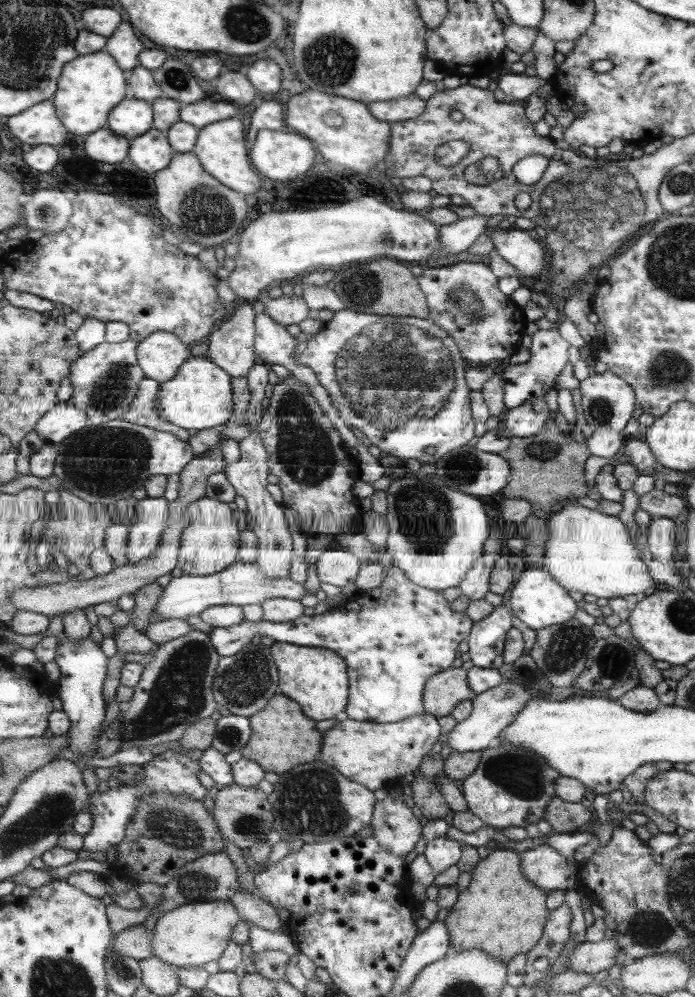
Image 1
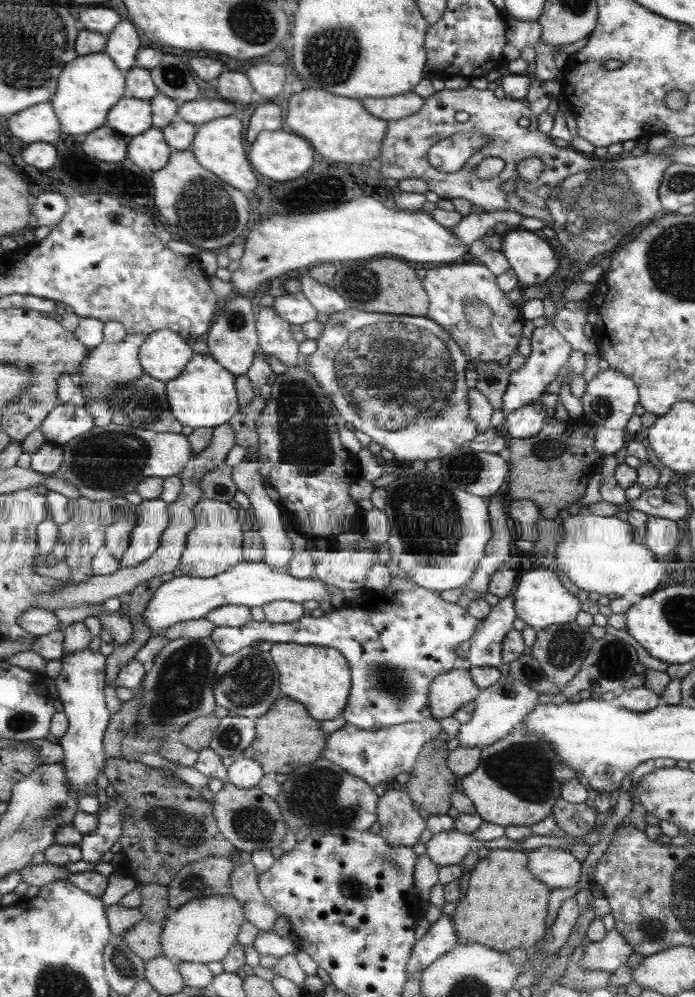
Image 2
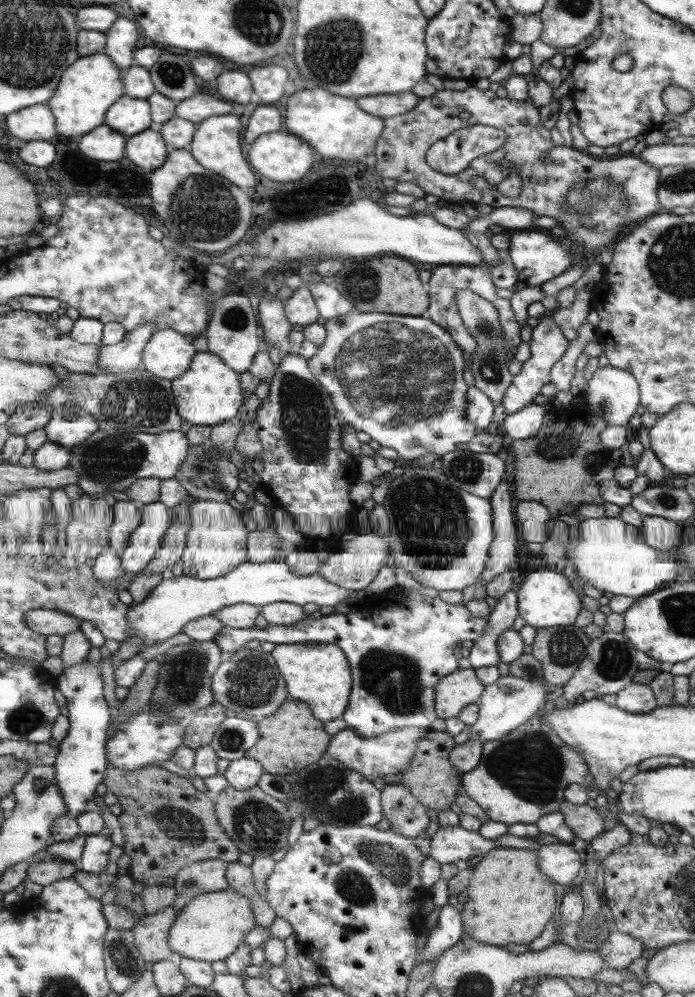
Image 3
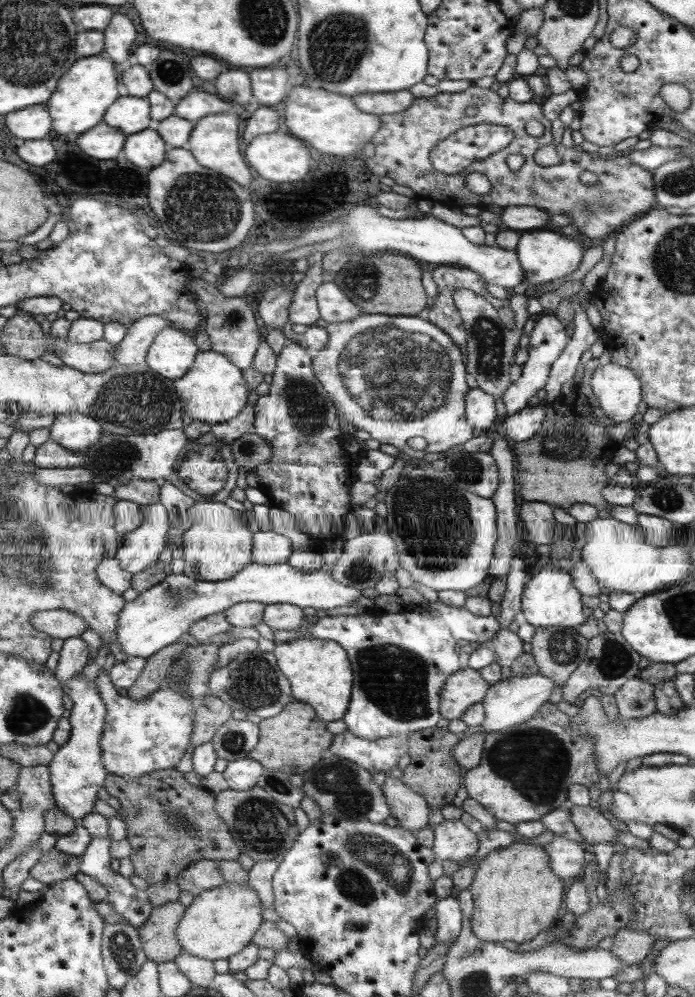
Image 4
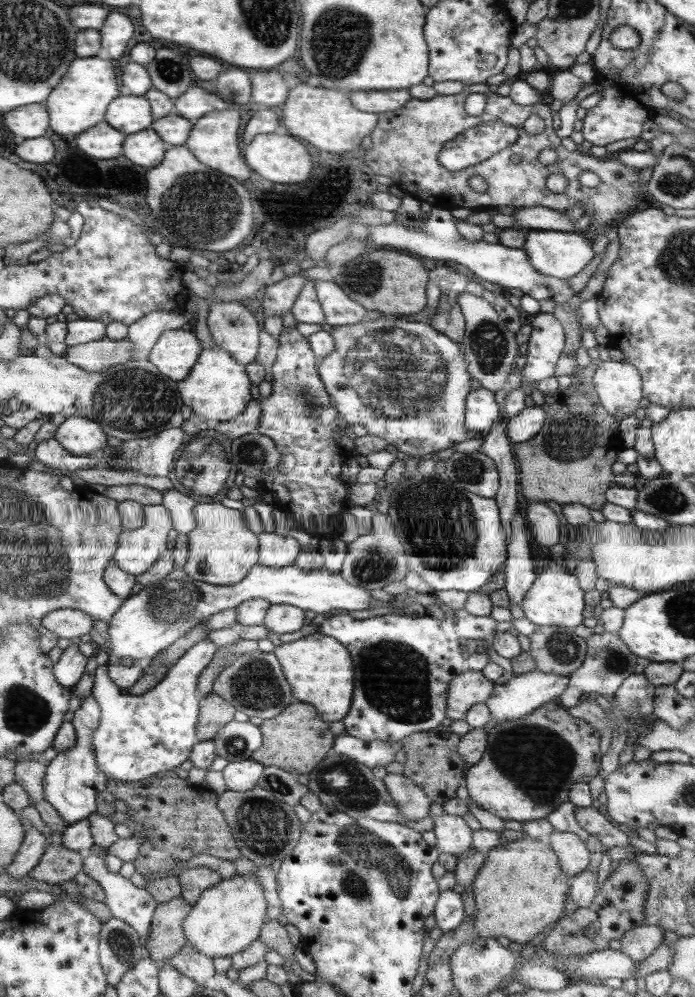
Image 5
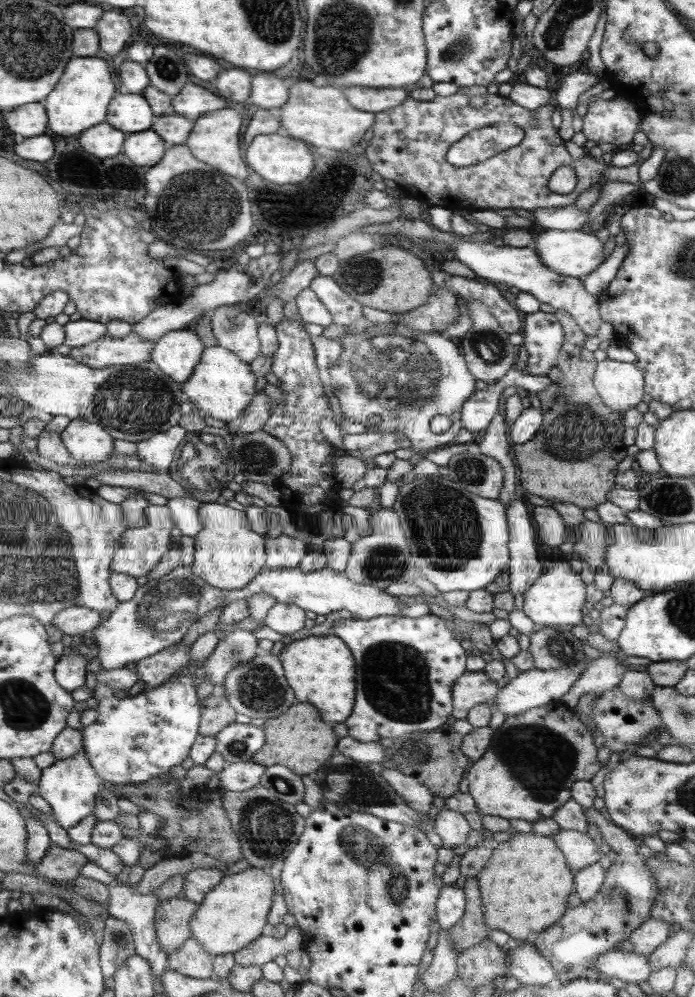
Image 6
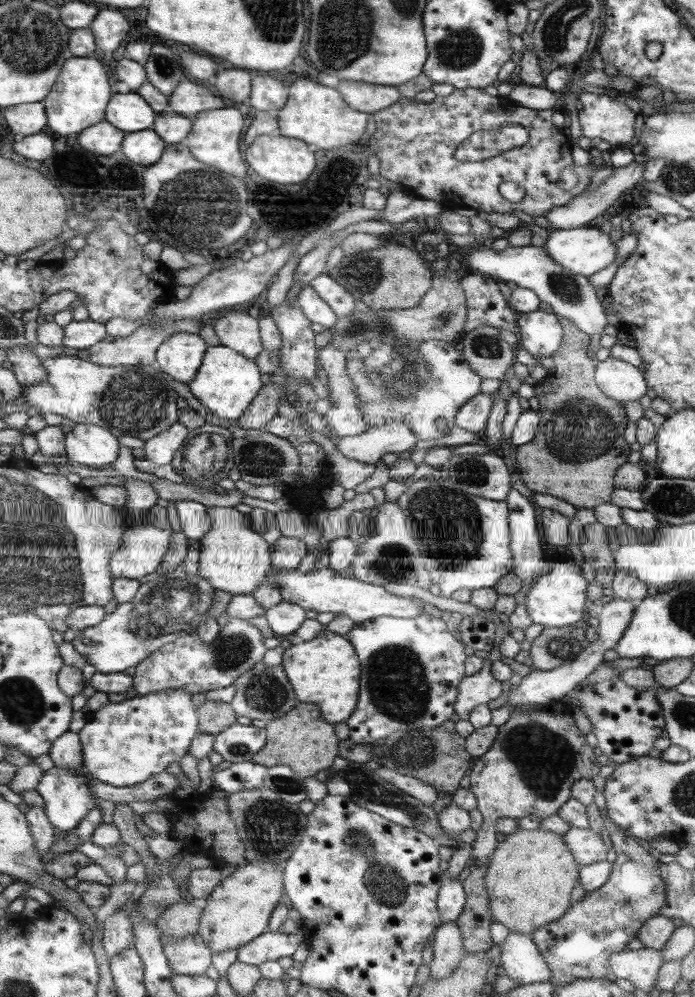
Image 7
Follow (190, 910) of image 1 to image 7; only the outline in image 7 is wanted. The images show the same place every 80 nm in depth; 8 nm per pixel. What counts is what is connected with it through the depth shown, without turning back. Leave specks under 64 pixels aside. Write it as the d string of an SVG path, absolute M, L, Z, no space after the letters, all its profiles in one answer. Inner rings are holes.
M256 862L246 863L239 866L233 874L225 877L222 883L215 888L214 893L204 904L205 912L201 916L199 923L199 935L203 937L209 949L215 953L223 953L228 951L239 951L243 946L251 943L258 938L267 929L271 912L273 912L279 904L279 896L282 890L282 869L277 869L275 862Z

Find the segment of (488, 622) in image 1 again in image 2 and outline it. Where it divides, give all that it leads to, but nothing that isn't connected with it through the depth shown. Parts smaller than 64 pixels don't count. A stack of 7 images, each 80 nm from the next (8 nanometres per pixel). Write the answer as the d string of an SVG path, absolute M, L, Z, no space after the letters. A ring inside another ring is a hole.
M512 596L501 598L490 608L489 614L479 621L465 653L471 667L496 668L502 662L502 640L512 629L516 614Z

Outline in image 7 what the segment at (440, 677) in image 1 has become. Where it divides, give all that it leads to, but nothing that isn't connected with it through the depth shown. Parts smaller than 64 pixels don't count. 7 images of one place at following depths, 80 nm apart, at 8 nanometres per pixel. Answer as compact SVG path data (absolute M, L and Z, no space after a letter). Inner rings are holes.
M482 659L482 667L471 676L465 675L457 685L458 694L454 702L454 713L460 720L468 720L470 713L479 705L502 696L501 683L490 673L490 661Z

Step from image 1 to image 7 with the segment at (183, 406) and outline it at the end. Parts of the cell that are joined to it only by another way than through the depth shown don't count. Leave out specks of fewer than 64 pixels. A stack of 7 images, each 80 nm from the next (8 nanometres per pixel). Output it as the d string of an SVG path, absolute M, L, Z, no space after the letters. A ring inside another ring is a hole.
M225 345L210 346L203 359L195 380L188 384L190 392L210 412L228 422L239 421L246 414L247 407L262 387L259 381L258 365L240 352Z

